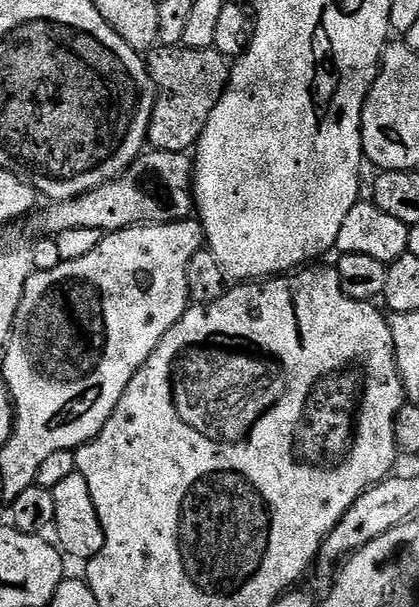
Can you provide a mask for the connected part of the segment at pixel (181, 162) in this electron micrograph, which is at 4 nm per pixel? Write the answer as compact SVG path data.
M150 149L142 152L129 168L118 178L112 178L107 184L87 192L83 196L75 196L66 202L55 202L46 205L46 210L40 211L41 226L46 235L56 236L67 232L67 228L95 228L102 232L126 230L132 226L153 226L156 222L181 222L192 218L195 214L193 201L193 164L194 159L188 153L163 152Z

